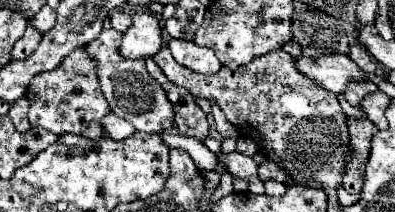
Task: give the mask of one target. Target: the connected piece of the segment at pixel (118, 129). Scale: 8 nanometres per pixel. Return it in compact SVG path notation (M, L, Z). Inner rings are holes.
M112 112L102 118L102 126L104 126L104 134L114 138L114 140L122 140L122 138L126 138L126 136L130 136L134 132L134 126L130 122L120 120Z

